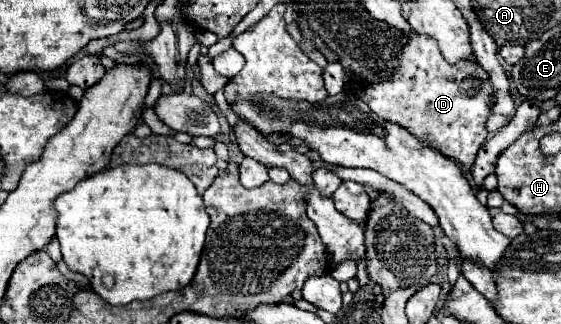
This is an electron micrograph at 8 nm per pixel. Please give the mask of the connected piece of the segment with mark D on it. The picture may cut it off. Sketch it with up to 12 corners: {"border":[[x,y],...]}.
{"border":[[413,33],[391,81],[359,85],[381,119],[471,167],[495,87]]}

